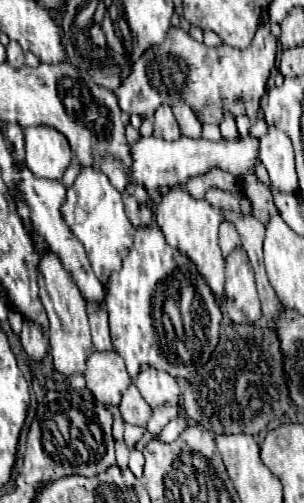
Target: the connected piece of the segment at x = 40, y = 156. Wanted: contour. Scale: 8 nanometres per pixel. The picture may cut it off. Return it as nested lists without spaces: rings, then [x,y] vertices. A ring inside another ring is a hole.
[[[46,125],[24,129],[26,165],[36,177],[62,179],[72,161],[68,139]]]

